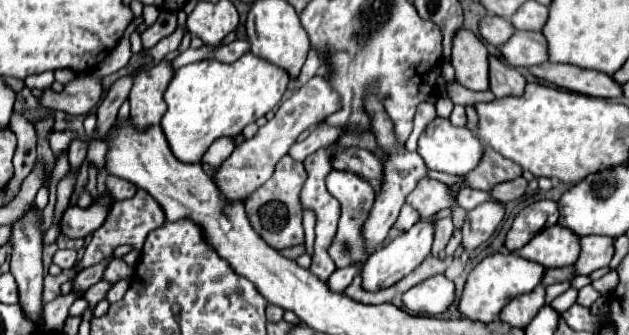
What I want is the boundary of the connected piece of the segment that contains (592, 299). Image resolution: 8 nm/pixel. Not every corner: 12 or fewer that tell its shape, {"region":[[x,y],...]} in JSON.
{"region":[[592,285],[578,291],[578,303],[590,307],[602,295]]}

